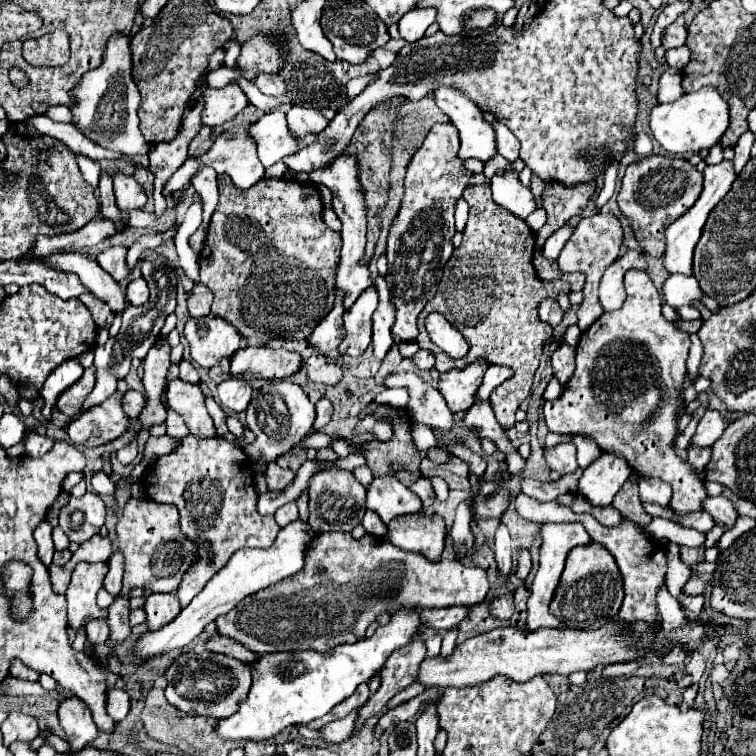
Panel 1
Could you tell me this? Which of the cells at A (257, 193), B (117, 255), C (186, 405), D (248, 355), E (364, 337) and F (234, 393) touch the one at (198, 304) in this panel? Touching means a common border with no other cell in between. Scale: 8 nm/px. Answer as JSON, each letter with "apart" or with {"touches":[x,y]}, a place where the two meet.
{"A":{"touches":[210,291]},"B":"apart","C":"apart","D":"apart","E":"apart","F":"apart"}

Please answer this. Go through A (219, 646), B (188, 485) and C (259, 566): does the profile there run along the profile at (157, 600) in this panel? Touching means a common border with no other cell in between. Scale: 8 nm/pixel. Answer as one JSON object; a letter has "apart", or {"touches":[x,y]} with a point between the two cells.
{"A":"apart","B":{"touches":[177,598]},"C":{"touches":[167,623]}}

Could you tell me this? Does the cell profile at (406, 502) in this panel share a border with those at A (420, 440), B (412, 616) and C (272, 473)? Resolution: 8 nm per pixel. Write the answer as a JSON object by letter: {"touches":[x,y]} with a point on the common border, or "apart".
{"A":"apart","B":"apart","C":"apart"}

